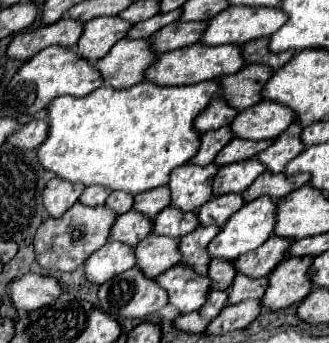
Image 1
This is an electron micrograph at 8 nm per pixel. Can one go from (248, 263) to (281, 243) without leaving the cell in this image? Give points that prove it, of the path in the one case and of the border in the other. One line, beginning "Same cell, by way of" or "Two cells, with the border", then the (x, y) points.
Same cell, by way of (249, 268), (259, 270)

